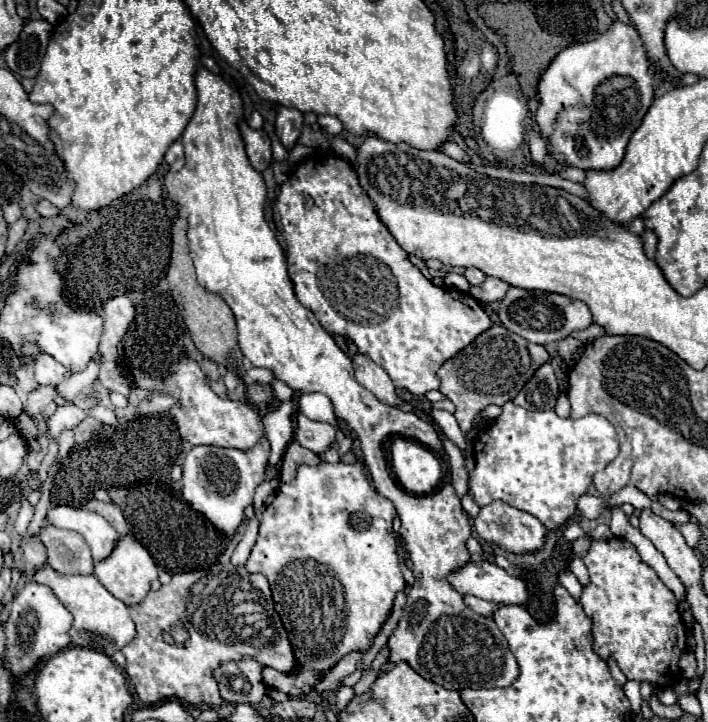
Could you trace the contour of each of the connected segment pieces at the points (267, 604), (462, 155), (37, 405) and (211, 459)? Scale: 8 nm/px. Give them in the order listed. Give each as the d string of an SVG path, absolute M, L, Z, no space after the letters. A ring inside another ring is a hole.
M214 564L210 570L194 570L194 572L182 572L182 574L174 574L170 584L162 586L160 590L156 592L148 592L146 600L142 604L136 604L136 606L130 606L130 616L136 624L136 636L132 638L132 642L128 646L122 648L122 654L126 656L126 674L130 678L130 682L134 684L136 688L136 694L138 698L152 706L152 704L158 704L158 702L164 702L164 700L184 700L192 706L198 706L202 702L206 702L208 706L220 706L224 700L220 698L220 692L218 692L218 684L216 680L212 678L212 670L216 670L222 662L226 660L240 660L240 658L254 658L258 660L262 666L270 666L270 668L276 668L280 672L292 672L294 670L294 652L292 652L292 646L288 642L288 634L274 610L274 602L272 602L272 594L270 594L270 586L268 586L268 580L262 576L262 574L250 574L246 568L236 568L232 564Z
M448 142L448 144L444 144L442 146L442 150L440 152L444 152L446 156L450 156L450 158L454 158L454 160L460 160L460 162L470 162L470 156L456 144L456 142Z
M40 386L38 390L34 390L30 396L28 396L28 404L24 408L24 412L35 419L34 414L38 414L46 404L50 404L52 398L56 398L58 392L56 392L56 386Z
M262 438L252 450L242 452L234 448L194 446L182 464L182 498L190 508L204 514L206 520L226 538L234 538L244 520L244 508L252 504L258 484L264 480L264 468L270 456L270 444Z

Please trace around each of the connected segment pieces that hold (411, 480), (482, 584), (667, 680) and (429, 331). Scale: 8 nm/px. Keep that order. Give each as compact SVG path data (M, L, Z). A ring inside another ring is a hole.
M394 438L390 442L390 464L398 482L414 494L430 494L442 479L440 459L426 446L408 438Z
M486 560L466 564L464 568L452 572L448 580L460 594L478 596L488 602L518 606L524 606L528 602L526 582Z
M626 538L592 540L584 562L590 572L590 584L584 586L580 604L592 618L594 650L600 658L608 660L608 656L614 656L628 680L650 682L658 688L678 684L682 678L678 658L688 646L686 626L672 590L640 560Z
M310 156L292 172L276 198L274 224L288 244L288 276L300 304L314 312L326 332L350 338L360 354L372 358L388 372L396 388L406 388L416 396L438 390L440 380L436 370L440 364L492 326L486 310L470 294L438 288L422 276L380 222L374 202L360 188L352 166L340 156ZM306 196L314 200L310 210L304 208Z

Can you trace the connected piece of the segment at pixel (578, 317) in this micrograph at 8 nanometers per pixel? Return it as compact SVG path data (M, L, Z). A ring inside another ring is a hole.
M510 288L498 308L500 322L514 334L522 336L534 344L554 344L576 330L584 330L592 324L592 312L588 304L582 300L572 300L562 294L542 292L542 290L524 290L524 288Z

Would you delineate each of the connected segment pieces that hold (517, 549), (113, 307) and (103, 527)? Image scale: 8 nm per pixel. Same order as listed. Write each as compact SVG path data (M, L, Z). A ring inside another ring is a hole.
M500 500L480 508L480 514L474 518L474 530L478 532L480 538L484 538L486 542L492 542L492 546L498 546L498 548L502 548L506 552L514 552L514 554L538 552L544 546L544 538L548 532L538 518L534 518L532 514L522 512L518 508L512 508Z
M114 296L104 306L104 334L100 342L100 354L104 360L118 358L118 342L126 334L128 324L134 318L134 302L130 296Z
M54 506L48 510L48 522L56 528L78 532L88 542L94 562L106 560L112 554L112 548L116 548L116 540L120 538L102 516L86 508Z

